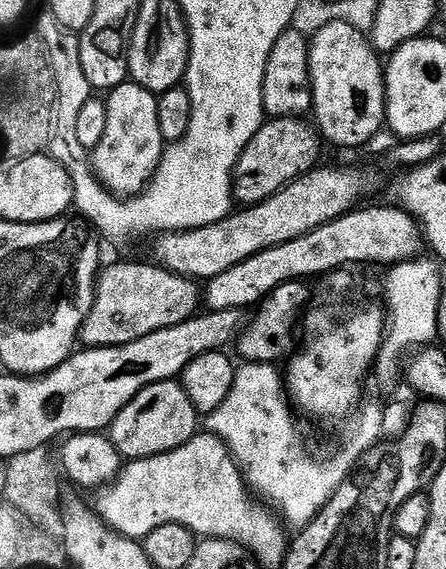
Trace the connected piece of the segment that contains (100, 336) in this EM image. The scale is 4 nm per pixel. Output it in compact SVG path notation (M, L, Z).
M121 262L118 266L108 267L104 271L105 280L101 283L102 296L96 302L97 307L89 314L84 326L80 329L79 338L89 348L98 346L126 346L148 334L166 330L169 326L178 326L198 313L199 290L196 281L172 274L160 264L148 266L145 262Z

